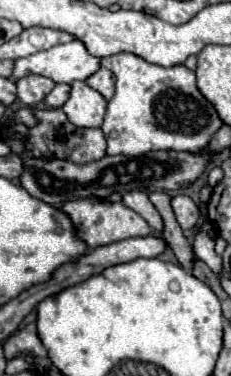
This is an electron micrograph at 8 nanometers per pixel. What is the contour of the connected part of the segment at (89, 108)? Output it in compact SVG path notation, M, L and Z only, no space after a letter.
M73 81L69 101L61 109L77 127L101 127L107 111L107 101L85 81Z

